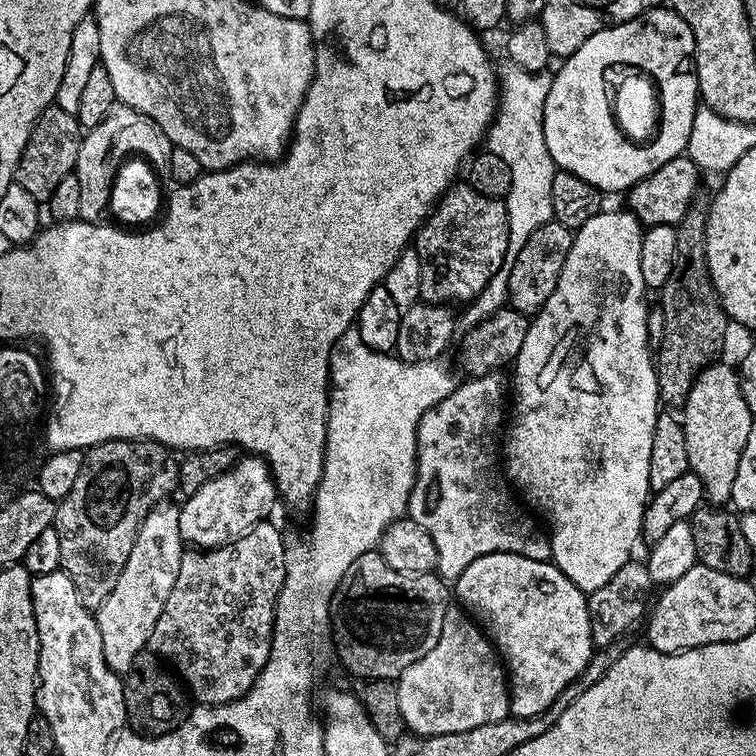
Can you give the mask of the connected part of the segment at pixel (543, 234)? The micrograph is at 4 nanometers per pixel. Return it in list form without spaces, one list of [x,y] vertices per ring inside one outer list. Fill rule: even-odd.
[[[553,218],[538,226],[524,245],[515,249],[508,268],[508,304],[511,308],[531,318],[546,306],[546,298],[550,298],[554,286],[558,286],[558,274],[562,274],[562,266],[566,266],[573,235],[573,229],[562,226]]]

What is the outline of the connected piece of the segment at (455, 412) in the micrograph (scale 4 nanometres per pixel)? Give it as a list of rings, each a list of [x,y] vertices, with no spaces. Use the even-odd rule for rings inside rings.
[[[499,371],[487,372],[485,376],[474,376],[457,383],[451,394],[442,398],[438,406],[420,419],[416,431],[416,477],[410,490],[407,515],[418,522],[418,526],[423,526],[430,533],[430,538],[434,538],[434,548],[438,550],[435,571],[448,582],[455,582],[474,558],[482,558],[486,554],[509,552],[535,560],[551,561],[552,558],[549,533],[536,525],[537,517],[531,511],[524,512],[525,505],[514,495],[502,467],[506,380],[501,376]]]

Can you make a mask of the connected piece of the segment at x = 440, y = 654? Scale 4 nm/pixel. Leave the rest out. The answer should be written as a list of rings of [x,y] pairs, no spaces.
[[[450,606],[446,618],[442,618],[442,634],[430,650],[418,662],[406,666],[406,670],[396,680],[398,707],[402,709],[405,729],[420,738],[450,734],[462,730],[474,730],[474,726],[486,726],[486,722],[507,720],[510,716],[508,698],[510,680],[505,665],[498,655],[491,639],[463,607]]]

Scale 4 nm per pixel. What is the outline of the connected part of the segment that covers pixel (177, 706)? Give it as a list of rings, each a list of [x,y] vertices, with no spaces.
[[[151,650],[140,652],[138,658],[134,658],[134,666],[130,666],[130,670],[123,673],[122,679],[124,681],[126,720],[131,731],[141,733],[149,738],[165,736],[167,732],[172,732],[184,723],[186,715],[185,689],[181,687],[177,677],[165,667],[155,652]]]

